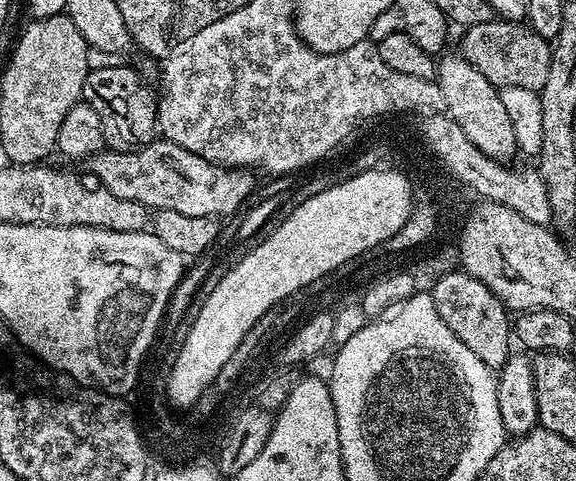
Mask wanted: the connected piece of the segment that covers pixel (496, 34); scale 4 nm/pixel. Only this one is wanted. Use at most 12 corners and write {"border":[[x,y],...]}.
{"border":[[500,17],[464,28],[459,53],[495,88],[540,92],[550,40]]}

